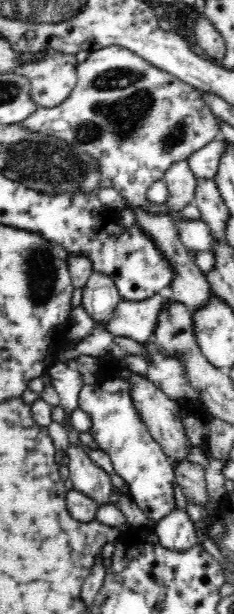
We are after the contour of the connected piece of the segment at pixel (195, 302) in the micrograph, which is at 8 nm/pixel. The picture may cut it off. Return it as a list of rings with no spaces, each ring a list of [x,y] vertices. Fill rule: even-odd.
[[[134,208],[136,227],[140,228],[159,249],[161,255],[169,263],[172,268],[171,290],[173,290],[173,298],[176,304],[182,303],[191,314],[195,310],[199,310],[201,306],[205,306],[208,300],[213,297],[212,288],[208,283],[206,273],[200,270],[191,257],[190,252],[181,243],[180,235],[177,229],[176,219],[169,213],[167,214],[148,214],[144,208]]]

